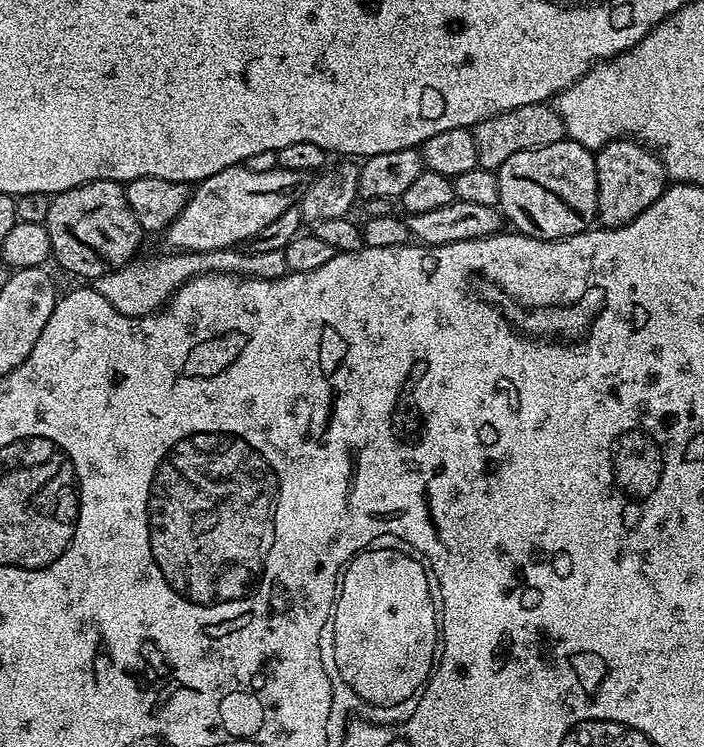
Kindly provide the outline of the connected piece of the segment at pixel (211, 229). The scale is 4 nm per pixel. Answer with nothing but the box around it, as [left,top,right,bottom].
[163,166,306,252]

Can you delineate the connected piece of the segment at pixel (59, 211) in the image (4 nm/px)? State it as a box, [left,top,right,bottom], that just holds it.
[47,180,142,282]

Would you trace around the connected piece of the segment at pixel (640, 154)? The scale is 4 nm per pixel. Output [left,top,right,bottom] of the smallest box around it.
[595,139,670,228]

